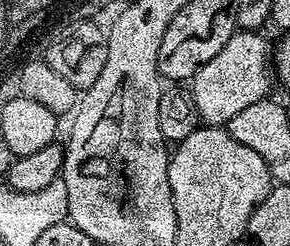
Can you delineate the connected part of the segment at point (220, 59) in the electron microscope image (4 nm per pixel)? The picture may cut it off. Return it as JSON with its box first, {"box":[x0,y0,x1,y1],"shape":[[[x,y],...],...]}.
{"box":[190,31,274,127],"shape":[[[260,31],[235,32],[219,53],[195,72],[190,80],[190,92],[203,124],[210,127],[225,126],[234,115],[238,115],[238,111],[250,107],[250,103],[258,103],[269,96],[268,88],[274,85],[274,77],[270,72],[270,41],[268,45],[264,35]]]}

